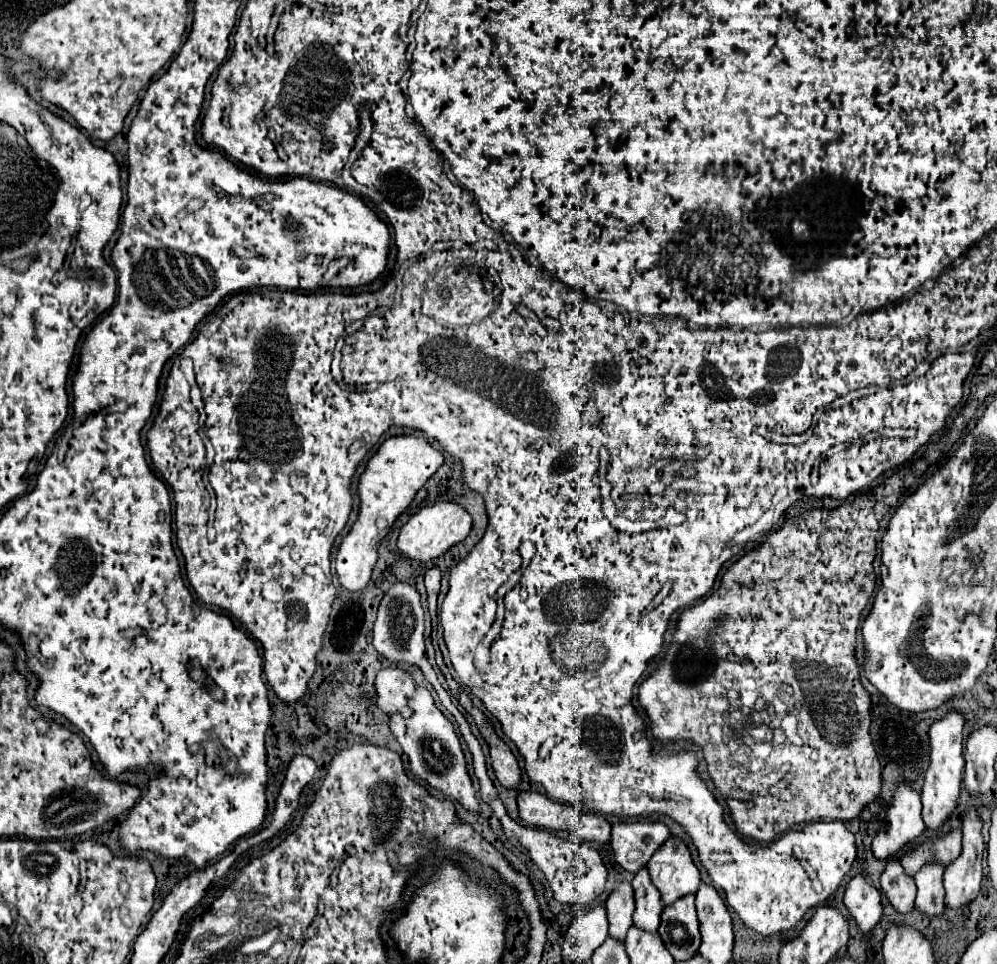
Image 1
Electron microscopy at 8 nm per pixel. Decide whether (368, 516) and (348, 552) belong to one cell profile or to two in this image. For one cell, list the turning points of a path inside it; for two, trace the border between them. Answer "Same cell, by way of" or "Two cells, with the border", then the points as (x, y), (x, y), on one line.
Same cell, by way of (349, 549)

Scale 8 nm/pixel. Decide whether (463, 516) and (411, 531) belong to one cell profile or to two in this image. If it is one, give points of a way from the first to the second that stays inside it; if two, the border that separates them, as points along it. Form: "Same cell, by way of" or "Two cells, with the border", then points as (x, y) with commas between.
Same cell, by way of (437, 532)

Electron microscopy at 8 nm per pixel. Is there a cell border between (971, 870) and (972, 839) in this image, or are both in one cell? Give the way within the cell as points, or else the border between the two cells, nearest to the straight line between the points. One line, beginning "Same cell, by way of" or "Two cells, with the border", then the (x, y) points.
Same cell, by way of (971, 855)

